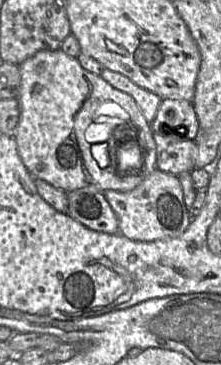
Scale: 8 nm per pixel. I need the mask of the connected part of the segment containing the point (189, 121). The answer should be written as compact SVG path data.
M163 99L150 128L160 128L194 140L199 133L199 121L192 102L184 99Z

